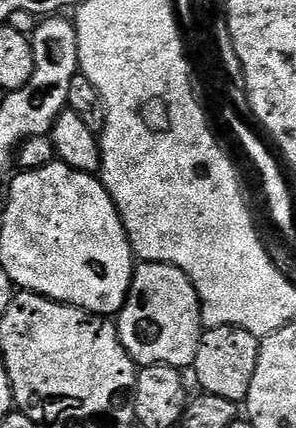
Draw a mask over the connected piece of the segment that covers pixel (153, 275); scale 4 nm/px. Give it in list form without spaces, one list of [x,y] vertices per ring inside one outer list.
[[[139,262],[135,275],[131,278],[131,287],[123,309],[117,315],[119,339],[129,356],[140,367],[173,366],[176,368],[194,367],[199,341],[203,339],[203,309],[199,306],[199,297],[185,272],[181,268],[164,262]]]

